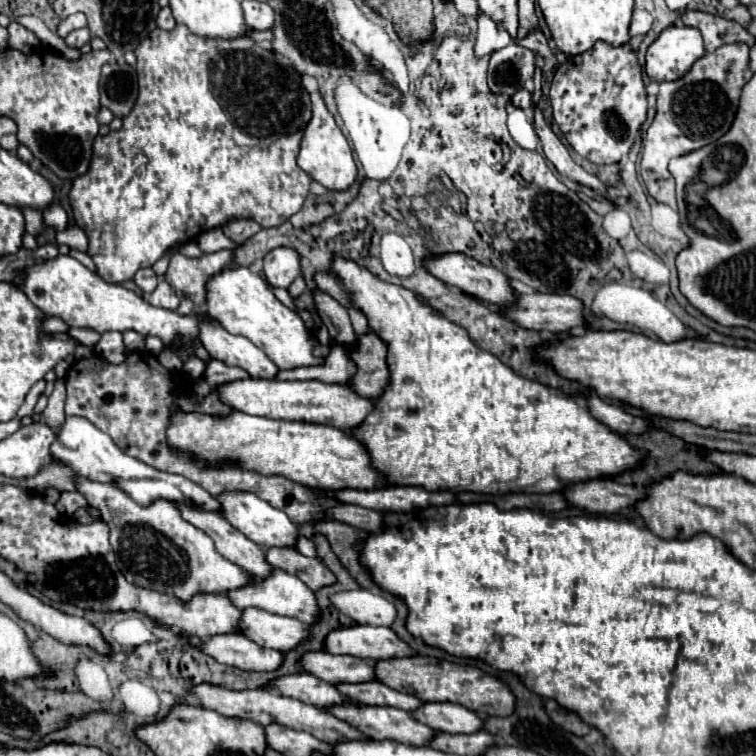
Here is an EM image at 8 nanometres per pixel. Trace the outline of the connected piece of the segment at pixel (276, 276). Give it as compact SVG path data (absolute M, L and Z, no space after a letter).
M278 247L264 257L264 275L270 287L288 289L290 283L300 275L300 259L294 249Z

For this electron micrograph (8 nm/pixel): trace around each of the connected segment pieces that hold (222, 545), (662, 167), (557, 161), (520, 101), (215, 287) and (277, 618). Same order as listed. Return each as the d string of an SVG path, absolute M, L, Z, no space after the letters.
M174 503L178 511L182 511L182 517L192 523L194 527L202 529L214 543L216 551L226 557L228 561L240 565L244 571L256 577L266 577L272 567L264 559L264 549L250 539L246 539L238 529L234 529L224 517L212 511L204 511L194 505L186 503Z
M746 43L722 45L718 51L706 53L702 59L698 59L682 79L660 83L660 93L656 99L656 117L646 131L640 161L644 185L656 201L676 209L674 179L668 173L668 161L672 157L700 149L720 139L730 129L738 109L742 87L754 75L750 71L748 51L750 47L746 47Z
M534 107L534 127L536 127L536 133L538 133L540 141L542 141L546 159L554 163L554 167L558 169L558 173L562 173L562 175L570 177L572 181L578 181L578 183L594 189L600 195L606 195L606 183L602 183L596 175L586 173L578 163L572 161L568 149L560 143L560 139L548 127L548 123L544 121L544 115L542 115L542 111L538 107Z
M520 89L520 91L516 91L512 95L512 105L514 107L520 107L520 109L530 109L532 107L532 95L528 91Z
M228 265L222 271L210 275L206 281L206 311L218 319L232 335L242 335L260 347L280 369L292 369L300 365L318 365L322 359L312 355L310 335L296 311L284 307L266 281L250 267Z
M248 607L242 611L240 633L260 647L284 651L296 647L308 635L308 627L298 619L286 619L284 615Z

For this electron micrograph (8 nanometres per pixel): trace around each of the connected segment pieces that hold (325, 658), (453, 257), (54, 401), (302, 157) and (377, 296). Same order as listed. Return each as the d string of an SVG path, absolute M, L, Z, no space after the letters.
M308 651L300 659L300 667L326 683L364 683L374 681L372 663L352 655L332 655L326 651Z
M446 253L446 255L428 255L426 259L422 259L422 265L426 267L428 273L432 273L434 277L438 277L440 281L448 283L450 287L456 287L460 291L464 291L466 295L490 301L498 307L510 307L514 303L514 291L508 285L508 277L488 265L478 263L476 259L464 255L464 253Z
M56 379L56 385L54 385L54 391L52 395L48 397L48 407L44 409L42 417L44 421L52 427L52 429L58 429L64 421L64 399L66 399L66 391L64 391L64 381L62 379Z
M318 93L312 95L312 119L302 131L302 143L298 151L298 165L326 189L348 189L356 179L356 165L350 151L350 145L338 125L334 123L332 113L326 109L322 97Z
M334 257L332 263L334 263L332 275L338 279L338 283L348 293L352 307L366 315L370 329L386 343L386 349L388 349L386 365L390 367L390 383L386 385L386 391L382 391L382 395L378 399L374 399L374 411L370 411L370 415L366 417L366 423L362 423L362 427L354 427L350 431L354 435L354 439L358 439L366 447L366 451L370 455L370 465L386 479L386 487L410 485L410 487L424 487L426 491L450 491L450 493L474 491L474 493L494 493L494 495L554 493L554 491L562 491L568 485L578 483L578 481L588 481L588 479L596 479L600 475L620 473L628 467L634 467L640 459L646 457L646 453L632 449L620 435L612 433L606 425L596 421L590 415L590 411L584 405L580 405L576 399L572 399L564 393L552 391L538 381L522 379L522 375L518 375L510 367L506 367L496 355L490 355L488 351L482 351L480 347L476 347L462 327L448 321L440 311L434 311L434 307L426 307L426 303L422 303L422 299L418 299L418 295L414 295L414 291L410 291L402 285L386 283L386 281L378 279L376 275L370 275L370 271L366 271L362 265L354 263L352 259Z

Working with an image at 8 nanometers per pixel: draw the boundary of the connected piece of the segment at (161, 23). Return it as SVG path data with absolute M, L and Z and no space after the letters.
M170 7L160 9L160 13L158 13L158 17L156 17L156 25L158 25L160 29L172 29L172 27L176 25L176 21L174 21L174 17L172 17L172 13L170 13Z

